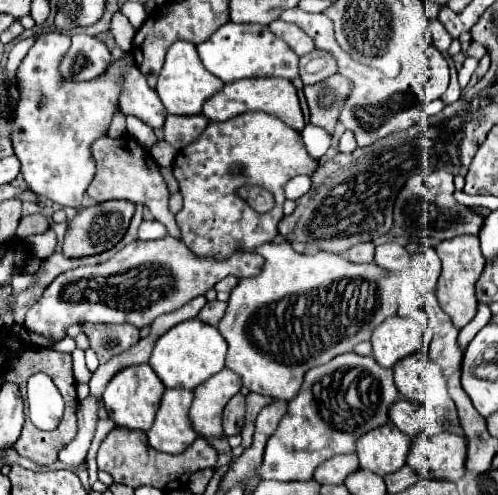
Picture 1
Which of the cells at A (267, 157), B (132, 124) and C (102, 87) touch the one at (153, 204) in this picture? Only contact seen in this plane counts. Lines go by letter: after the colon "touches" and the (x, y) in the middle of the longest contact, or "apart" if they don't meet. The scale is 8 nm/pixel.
A: touches (178, 226)
B: touches (138, 141)
C: touches (94, 160)

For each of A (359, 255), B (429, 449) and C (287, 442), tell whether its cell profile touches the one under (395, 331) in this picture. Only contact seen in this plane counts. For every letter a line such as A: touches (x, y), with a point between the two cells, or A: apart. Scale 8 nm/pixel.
A: apart
B: apart
C: touches (379, 363)

